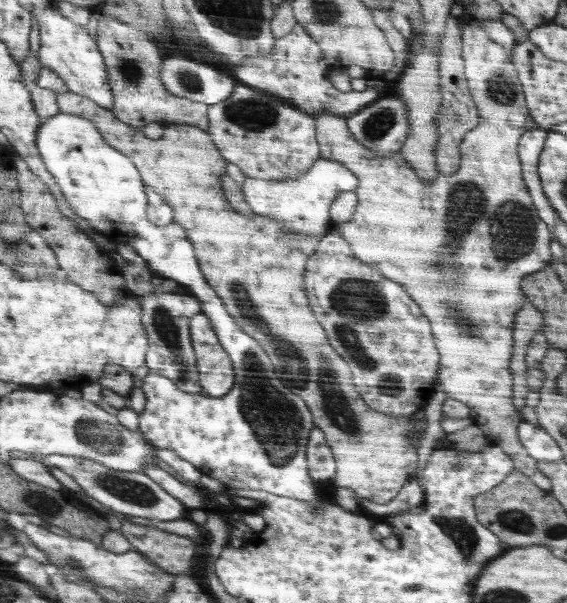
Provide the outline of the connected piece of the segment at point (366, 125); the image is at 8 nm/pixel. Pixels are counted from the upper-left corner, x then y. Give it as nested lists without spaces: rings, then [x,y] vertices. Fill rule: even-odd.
[[[395,92],[393,95],[375,100],[348,118],[348,127],[354,133],[354,137],[380,156],[392,155],[402,148],[403,140],[407,137],[408,125],[407,106],[403,98]]]

